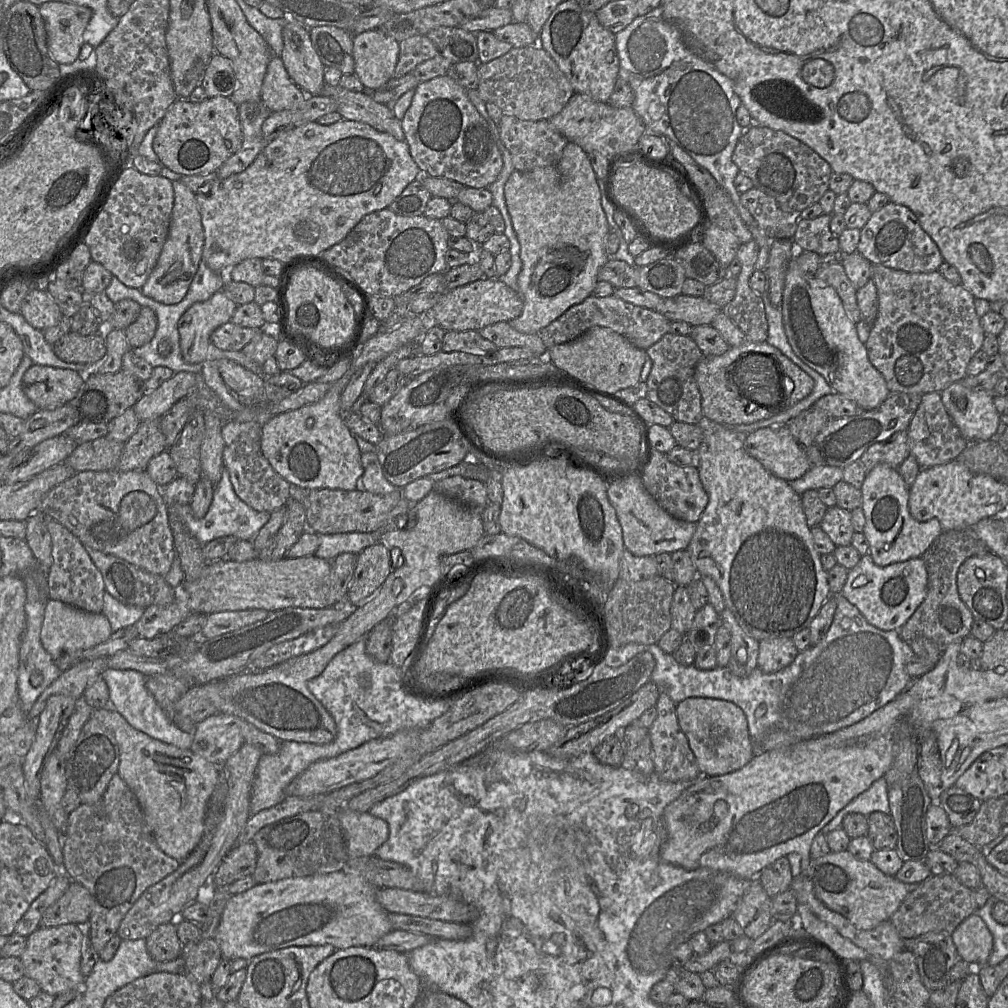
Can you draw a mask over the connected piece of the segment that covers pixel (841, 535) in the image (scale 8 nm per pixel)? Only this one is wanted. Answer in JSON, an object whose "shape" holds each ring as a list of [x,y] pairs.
{"shape":[[[837,505],[827,508],[819,527],[836,546],[849,546],[855,533],[851,511]]]}

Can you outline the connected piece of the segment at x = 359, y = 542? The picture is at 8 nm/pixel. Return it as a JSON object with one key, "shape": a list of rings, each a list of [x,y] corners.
{"shape":[[[346,532],[318,534],[320,544],[315,553],[319,558],[332,561],[342,553],[358,555],[363,549],[379,542],[379,532]]]}

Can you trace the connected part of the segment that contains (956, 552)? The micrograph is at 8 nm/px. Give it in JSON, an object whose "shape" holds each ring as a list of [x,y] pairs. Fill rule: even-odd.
{"shape":[[[971,529],[944,531],[932,542],[922,555],[927,571],[926,596],[905,624],[897,629],[904,642],[910,643],[918,637],[925,637],[934,642],[942,653],[950,643],[961,643],[970,635],[975,619],[959,596],[957,573],[961,564],[969,557],[989,552],[986,544]]]}

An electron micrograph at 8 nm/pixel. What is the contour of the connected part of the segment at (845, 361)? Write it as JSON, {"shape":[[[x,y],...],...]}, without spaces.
{"shape":[[[793,257],[789,263],[781,302],[787,340],[798,358],[821,374],[836,393],[856,401],[864,410],[875,409],[890,395],[885,379],[869,361],[867,349],[857,334],[836,290],[803,272]]]}

